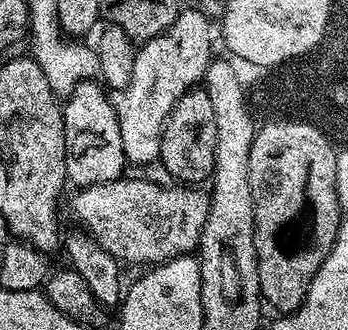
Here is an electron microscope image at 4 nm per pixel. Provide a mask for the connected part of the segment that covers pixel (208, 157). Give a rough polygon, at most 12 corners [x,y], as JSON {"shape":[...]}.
{"shape":[[205,89],[166,118],[160,163],[179,184],[213,176],[216,116]]}

